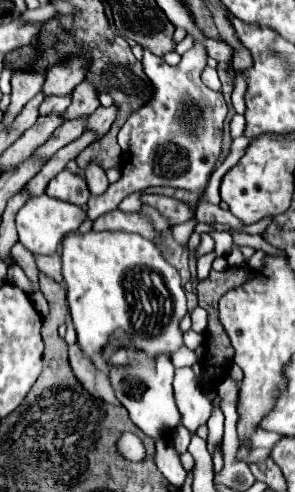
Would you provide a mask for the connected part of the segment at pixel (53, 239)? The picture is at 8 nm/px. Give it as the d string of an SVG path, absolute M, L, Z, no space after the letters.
M41 194L41 196L33 196L25 202L25 206L17 212L17 232L19 232L19 242L31 250L33 254L53 254L65 232L71 232L71 230L77 230L81 226L81 222L87 218L87 214L79 208L79 206L73 206L69 202L61 202L57 198L51 198L47 194Z

